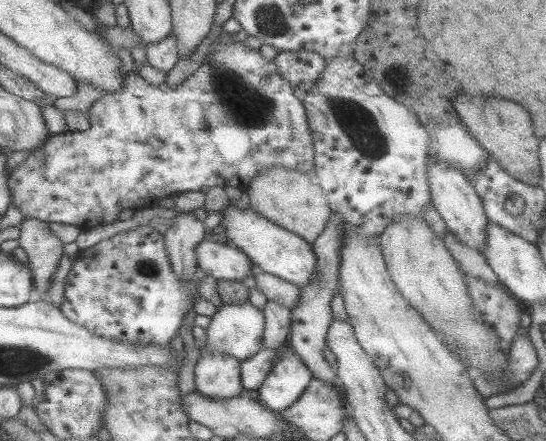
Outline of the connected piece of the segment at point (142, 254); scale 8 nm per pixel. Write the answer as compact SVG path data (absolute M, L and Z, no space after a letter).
M140 226L118 233L114 238L103 240L92 248L80 249L74 258L75 264L67 277L61 309L74 322L89 328L101 337L138 345L156 343L168 346L180 334L180 328L184 326L186 316L194 310L195 303L203 298L200 294L202 272L192 281L186 281L178 276L170 257L167 233L160 227Z

